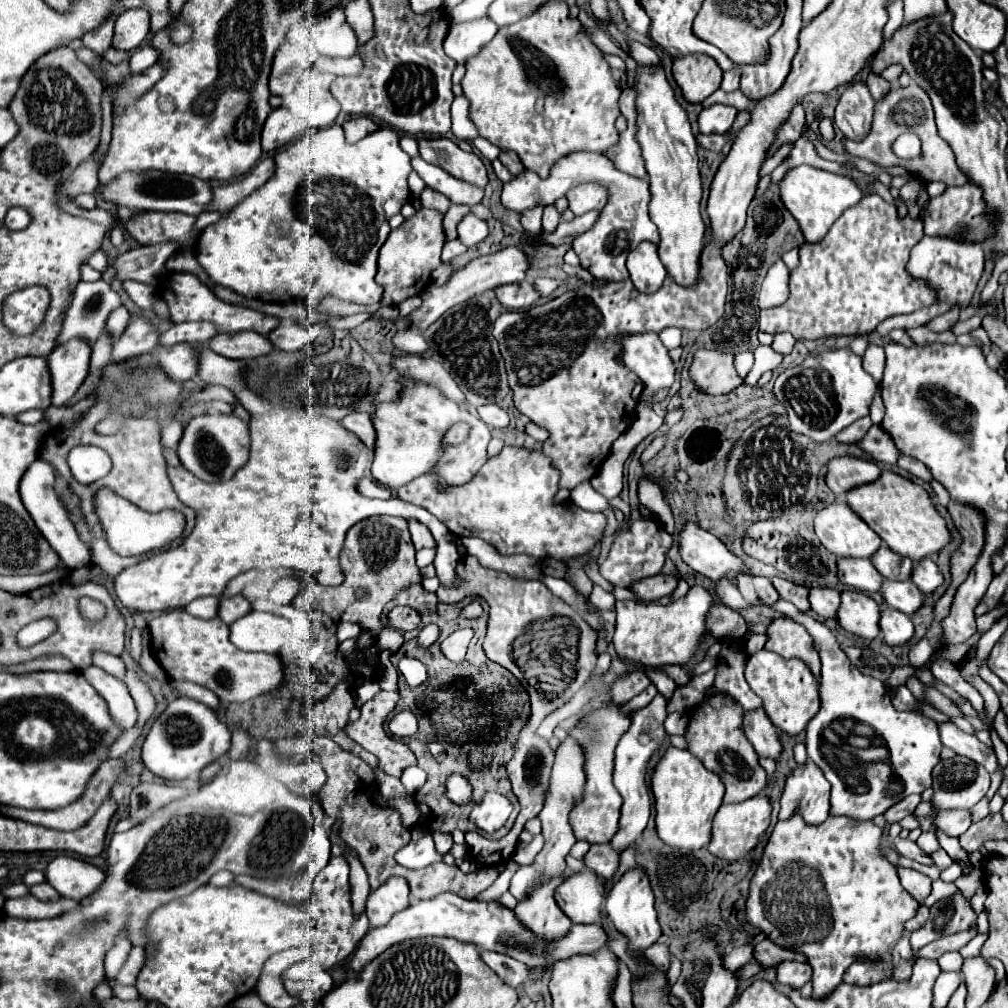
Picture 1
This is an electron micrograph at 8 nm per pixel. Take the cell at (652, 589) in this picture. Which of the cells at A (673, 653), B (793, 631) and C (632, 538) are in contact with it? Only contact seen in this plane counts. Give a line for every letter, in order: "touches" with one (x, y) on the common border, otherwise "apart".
A: touches (646, 601)
B: apart
C: touches (643, 577)

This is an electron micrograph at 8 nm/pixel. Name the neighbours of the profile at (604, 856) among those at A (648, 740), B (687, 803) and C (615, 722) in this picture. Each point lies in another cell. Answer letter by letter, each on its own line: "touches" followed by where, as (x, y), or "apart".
A: touches (614, 847)
B: apart
C: touches (600, 843)

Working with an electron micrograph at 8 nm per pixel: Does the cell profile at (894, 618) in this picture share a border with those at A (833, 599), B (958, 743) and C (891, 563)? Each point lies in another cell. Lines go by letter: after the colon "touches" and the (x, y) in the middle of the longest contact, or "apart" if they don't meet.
A: apart
B: apart
C: apart

